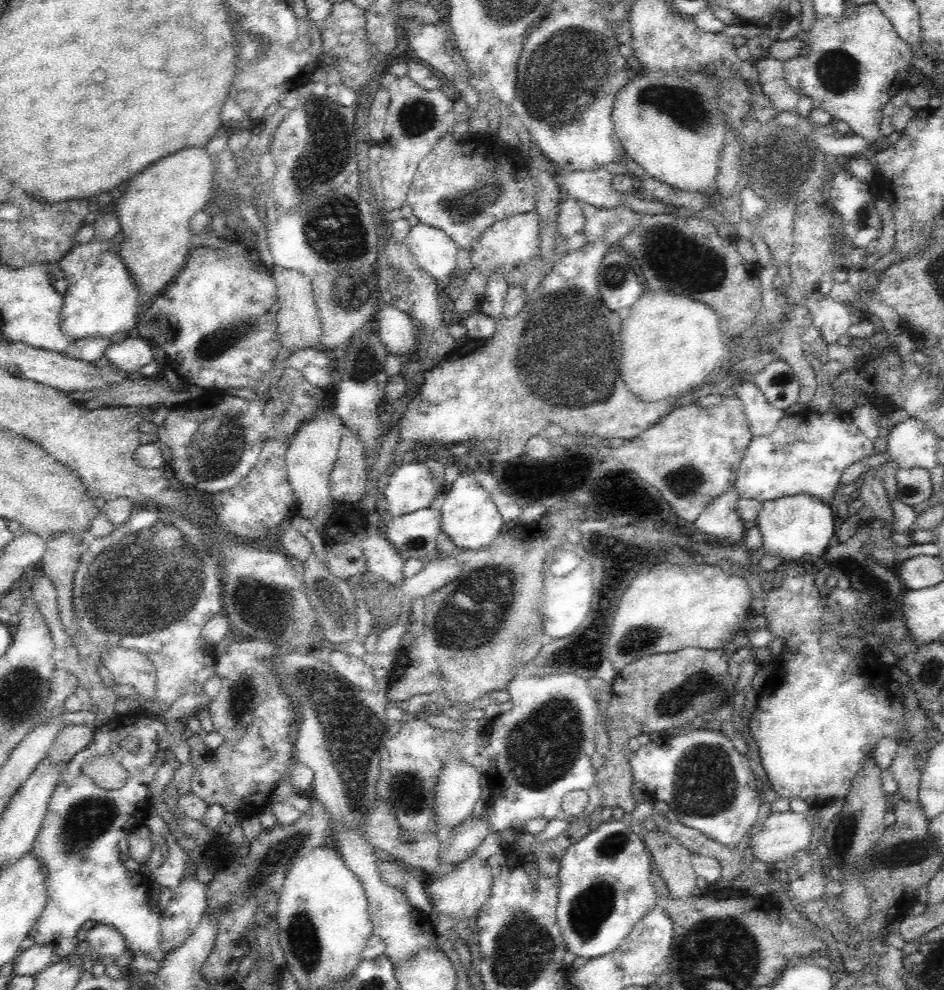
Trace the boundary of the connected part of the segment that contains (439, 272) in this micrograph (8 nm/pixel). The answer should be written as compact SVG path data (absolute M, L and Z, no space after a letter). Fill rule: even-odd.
M420 222L410 227L406 241L417 263L439 284L455 273L459 248L443 230Z

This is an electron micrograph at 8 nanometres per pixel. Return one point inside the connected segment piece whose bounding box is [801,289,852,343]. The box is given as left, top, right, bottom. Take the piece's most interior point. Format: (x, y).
(833, 318)

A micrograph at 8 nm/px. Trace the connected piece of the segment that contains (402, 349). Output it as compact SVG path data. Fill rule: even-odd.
M386 304L380 310L378 318L377 332L384 343L389 354L404 356L408 352L413 353L416 346L416 335L414 335L414 325L412 317L408 313L402 312L395 306Z

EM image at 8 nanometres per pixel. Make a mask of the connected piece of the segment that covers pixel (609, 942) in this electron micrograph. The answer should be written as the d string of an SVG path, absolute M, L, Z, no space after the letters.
M603 820L595 824L592 830L586 836L583 836L576 844L572 844L566 849L562 860L560 861L559 873L557 874L558 880L558 902L557 902L557 923L563 934L564 942L566 943L567 950L575 954L578 961L593 960L598 956L607 955L609 952L615 950L620 946L620 943L630 934L635 924L639 922L642 917L645 917L657 905L657 892L655 886L652 884L651 878L656 874L653 869L653 861L651 854L644 844L641 835L636 834L623 820Z

